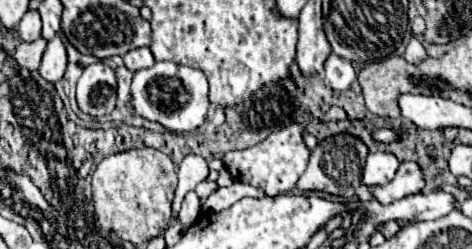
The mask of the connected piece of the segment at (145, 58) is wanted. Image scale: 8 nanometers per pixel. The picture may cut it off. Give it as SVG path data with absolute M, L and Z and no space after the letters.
M134 48L124 56L124 64L128 70L136 72L140 68L150 68L154 66L154 56L150 52L150 48Z

